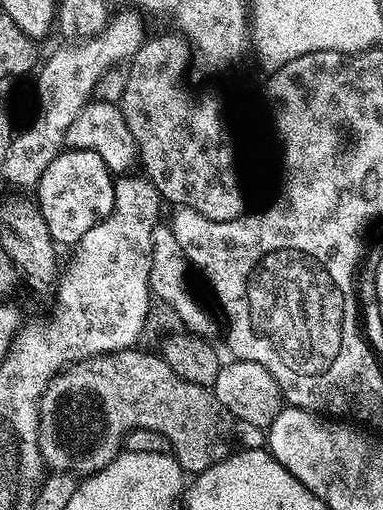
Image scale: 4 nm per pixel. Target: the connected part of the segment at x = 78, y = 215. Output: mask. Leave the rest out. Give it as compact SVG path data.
M63 149L50 162L48 169L44 169L36 184L36 202L48 225L51 240L55 244L77 245L88 229L104 221L114 208L115 182L106 162L94 151Z

